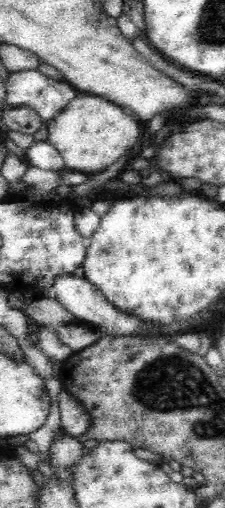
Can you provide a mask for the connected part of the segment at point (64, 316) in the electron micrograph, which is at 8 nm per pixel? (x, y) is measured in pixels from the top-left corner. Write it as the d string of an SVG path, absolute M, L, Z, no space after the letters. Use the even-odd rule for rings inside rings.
M40 297L29 302L26 306L28 319L32 319L42 327L62 326L76 323L76 316L64 309L58 300L48 297Z

